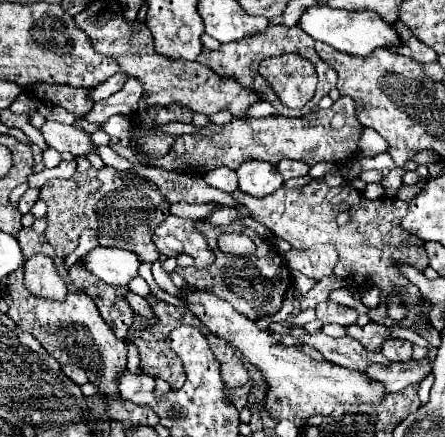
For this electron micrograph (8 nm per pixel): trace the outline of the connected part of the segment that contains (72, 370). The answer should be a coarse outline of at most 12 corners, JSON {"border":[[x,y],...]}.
{"border":[[77,365],[63,367],[63,373],[83,387],[89,379]]}

